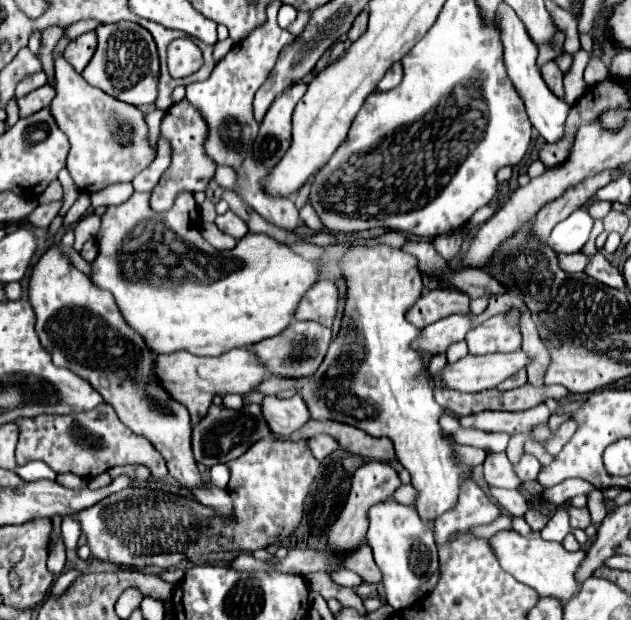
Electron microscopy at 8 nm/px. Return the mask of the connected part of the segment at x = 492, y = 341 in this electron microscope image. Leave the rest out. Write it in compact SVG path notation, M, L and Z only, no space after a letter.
M497 314L473 328L465 336L469 354L493 354L493 352L515 352L521 348L519 326L507 324L503 314Z

